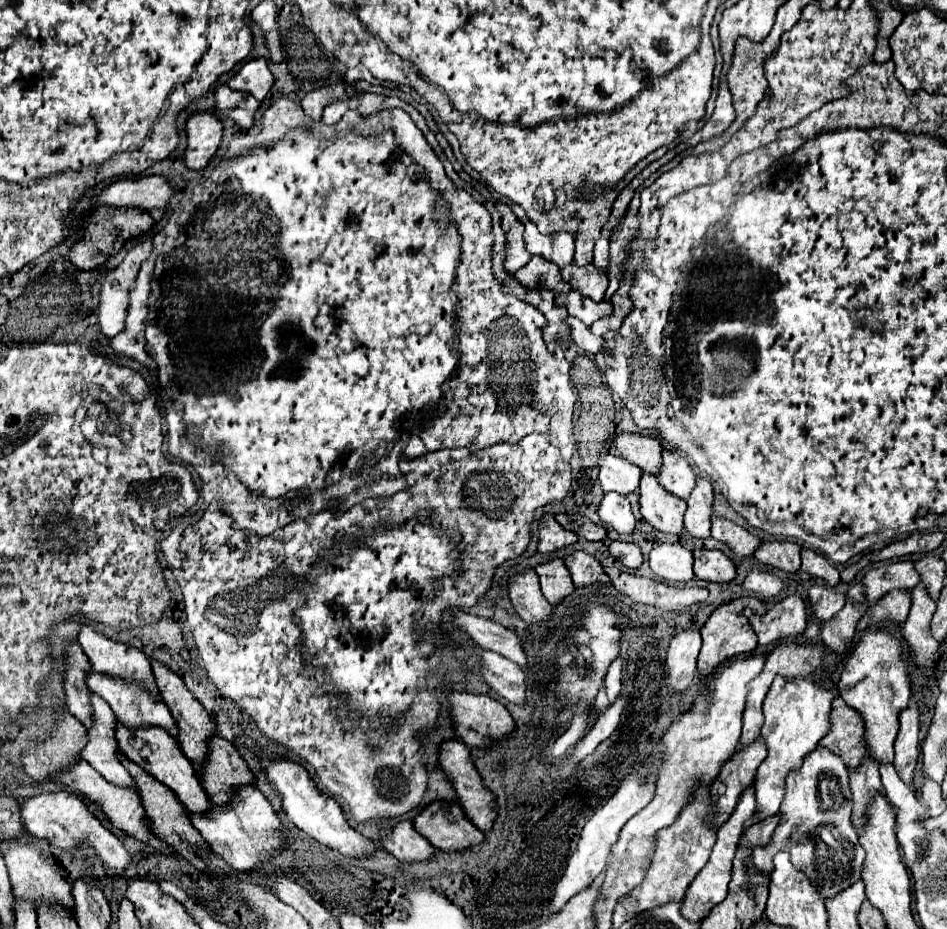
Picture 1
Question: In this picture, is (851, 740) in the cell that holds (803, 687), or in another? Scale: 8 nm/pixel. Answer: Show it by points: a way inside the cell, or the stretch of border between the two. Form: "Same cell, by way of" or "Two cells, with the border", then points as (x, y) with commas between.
Two cells, with the border (818, 747), (819, 742), (829, 733), (829, 730), (831, 729), (829, 714), (832, 708), (833, 700), (836, 697)

